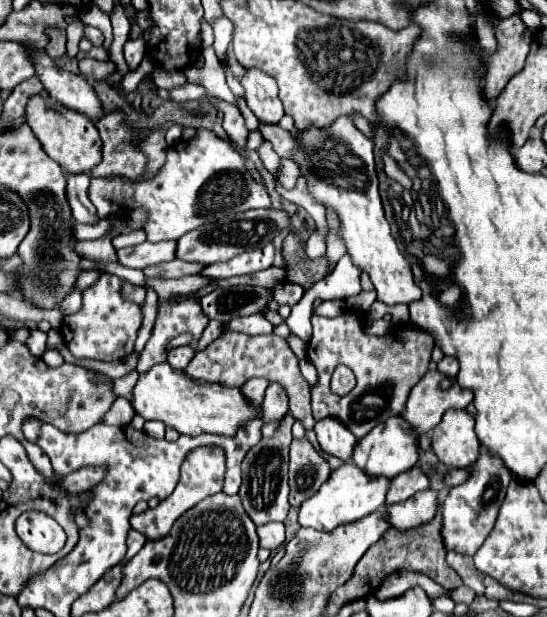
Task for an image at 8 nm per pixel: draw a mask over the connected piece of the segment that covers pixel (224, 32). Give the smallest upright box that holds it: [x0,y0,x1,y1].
[213,16,233,62]

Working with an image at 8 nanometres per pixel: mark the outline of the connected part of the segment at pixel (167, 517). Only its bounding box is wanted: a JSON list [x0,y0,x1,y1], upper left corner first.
[131,448,225,540]

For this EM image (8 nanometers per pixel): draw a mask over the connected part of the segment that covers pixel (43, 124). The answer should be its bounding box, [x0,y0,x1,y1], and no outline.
[25,94,101,174]

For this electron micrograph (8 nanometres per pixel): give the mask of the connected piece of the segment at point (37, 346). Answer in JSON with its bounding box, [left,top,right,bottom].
[26,330,47,356]

